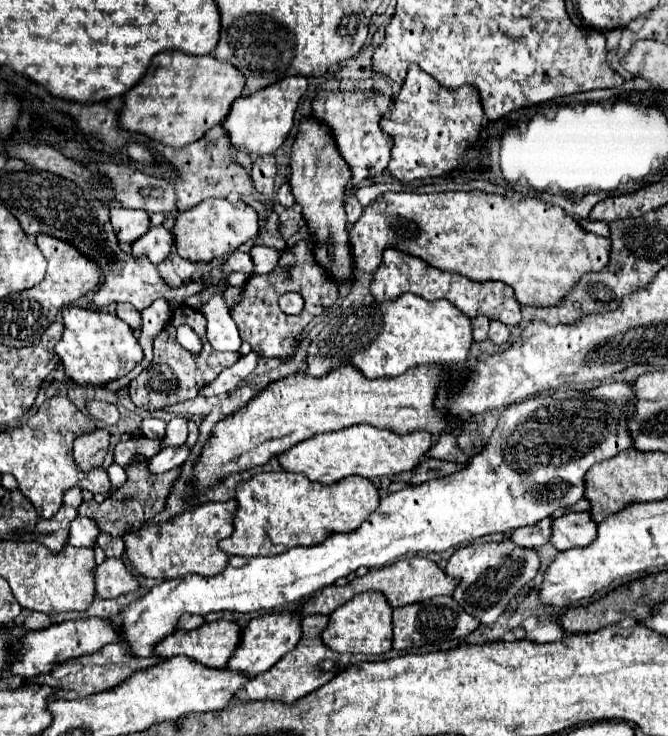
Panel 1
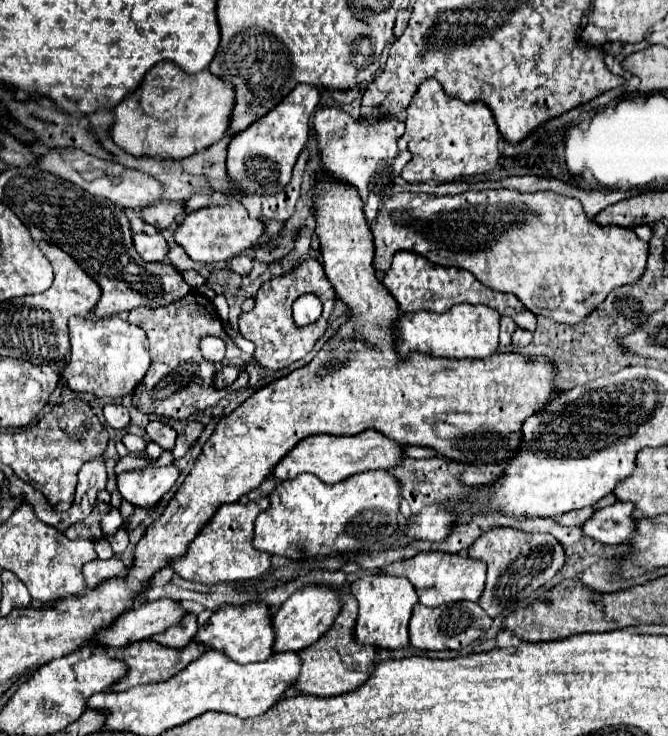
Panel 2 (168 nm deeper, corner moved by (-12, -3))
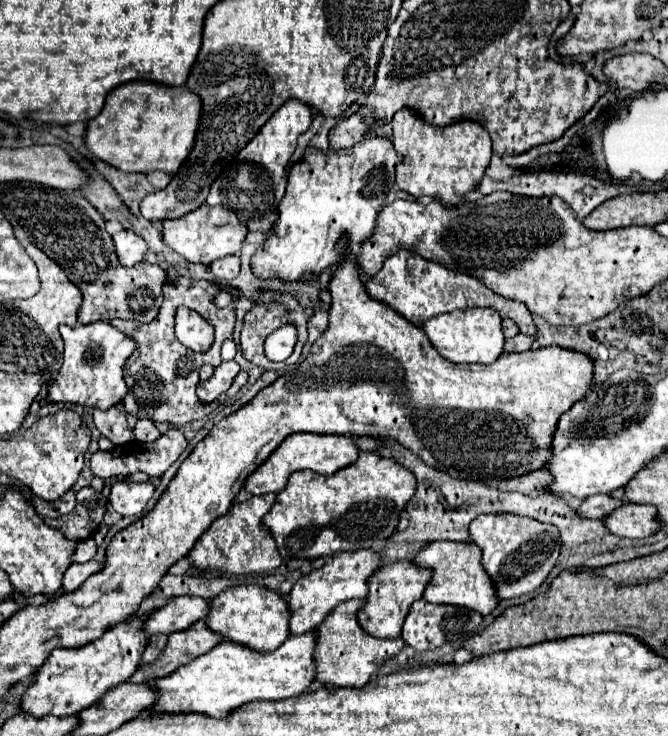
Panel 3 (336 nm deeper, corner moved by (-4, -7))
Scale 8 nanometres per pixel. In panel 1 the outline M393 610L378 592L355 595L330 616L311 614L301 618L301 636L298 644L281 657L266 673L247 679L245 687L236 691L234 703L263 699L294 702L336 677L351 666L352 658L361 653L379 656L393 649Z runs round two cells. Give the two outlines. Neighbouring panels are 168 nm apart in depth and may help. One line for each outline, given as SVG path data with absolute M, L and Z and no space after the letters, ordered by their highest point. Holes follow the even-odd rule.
M367 592L355 595L347 604L330 614L328 625L321 633L321 641L324 642L325 648L332 649L332 652L379 656L393 649L392 615L392 608L380 593Z
M311 614L301 618L301 636L298 644L287 655L281 657L266 673L261 673L251 680L247 679L246 686L234 693L234 703L263 699L283 701L284 704L294 702L300 697L316 691L333 677L336 677L337 673L351 666L351 660L355 655L332 652L332 649L325 648L324 642L321 641L321 633L328 625L328 620L329 616L321 616L320 614Z

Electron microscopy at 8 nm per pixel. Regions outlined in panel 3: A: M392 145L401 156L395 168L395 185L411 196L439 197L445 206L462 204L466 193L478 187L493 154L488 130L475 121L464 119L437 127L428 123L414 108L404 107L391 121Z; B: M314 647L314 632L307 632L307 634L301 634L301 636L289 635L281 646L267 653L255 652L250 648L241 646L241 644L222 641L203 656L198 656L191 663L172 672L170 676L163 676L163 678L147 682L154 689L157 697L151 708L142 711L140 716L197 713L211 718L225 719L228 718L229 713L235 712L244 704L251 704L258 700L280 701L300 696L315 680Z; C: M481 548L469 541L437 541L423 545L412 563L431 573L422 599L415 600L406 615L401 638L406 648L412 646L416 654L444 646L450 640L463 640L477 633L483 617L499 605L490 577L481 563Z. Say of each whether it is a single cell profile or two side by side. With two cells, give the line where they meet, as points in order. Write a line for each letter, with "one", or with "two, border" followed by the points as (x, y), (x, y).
A: one
B: one
C: two, border (422, 599), (430, 603), (469, 607), (478, 611), (483, 616)

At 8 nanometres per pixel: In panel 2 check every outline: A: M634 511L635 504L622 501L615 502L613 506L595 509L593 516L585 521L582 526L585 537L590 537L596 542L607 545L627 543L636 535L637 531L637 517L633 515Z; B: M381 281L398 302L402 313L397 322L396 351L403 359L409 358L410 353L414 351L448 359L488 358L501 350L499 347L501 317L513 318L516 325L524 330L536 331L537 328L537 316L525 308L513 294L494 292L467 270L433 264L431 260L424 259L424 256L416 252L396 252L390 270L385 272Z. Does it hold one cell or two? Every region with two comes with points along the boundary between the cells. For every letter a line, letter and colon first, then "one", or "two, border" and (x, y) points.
A: one
B: two, border (402, 314), (421, 310), (441, 313), (452, 305), (466, 302), (486, 303), (501, 316)

